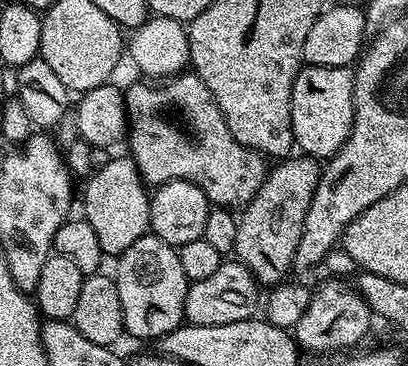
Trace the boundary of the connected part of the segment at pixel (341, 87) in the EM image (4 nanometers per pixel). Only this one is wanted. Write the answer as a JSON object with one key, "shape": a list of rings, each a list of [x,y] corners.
{"shape":[[[304,65],[293,80],[291,93],[291,123],[295,145],[304,155],[316,160],[329,160],[345,144],[353,128],[353,84],[355,76],[350,66],[321,68]]]}

